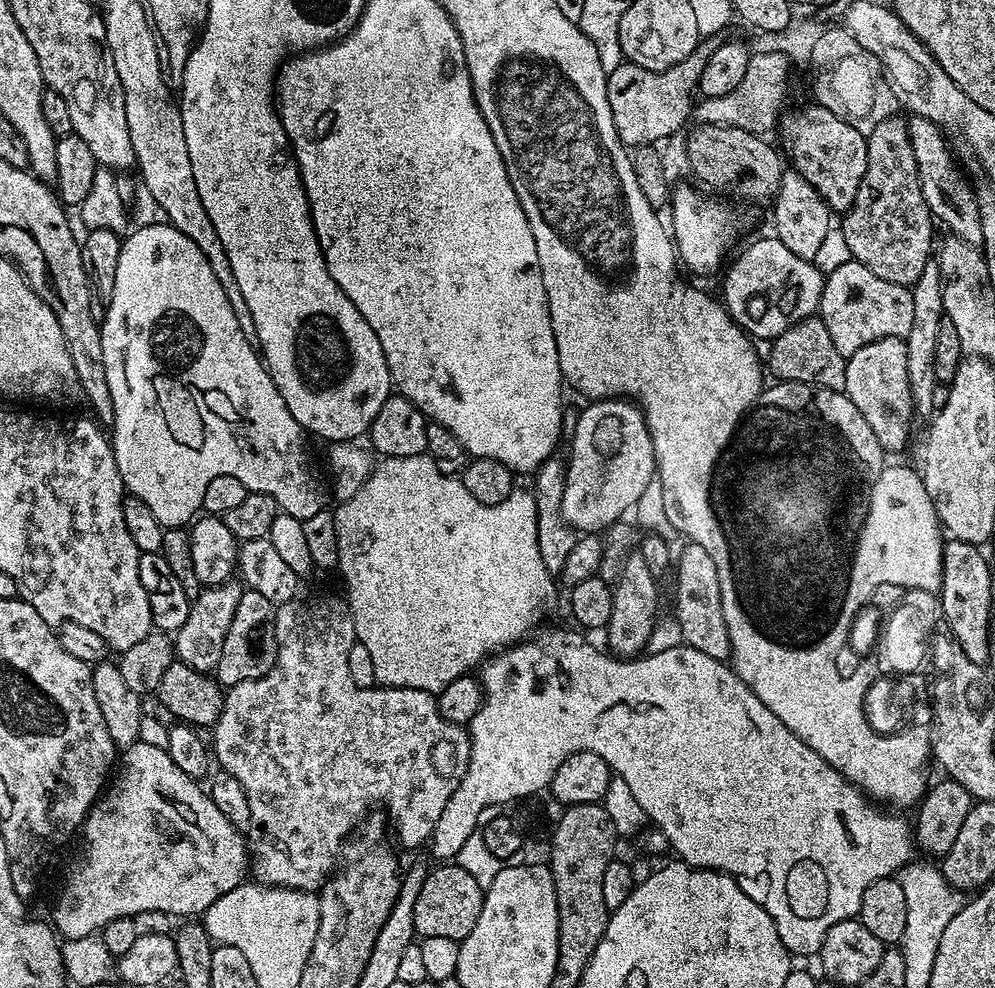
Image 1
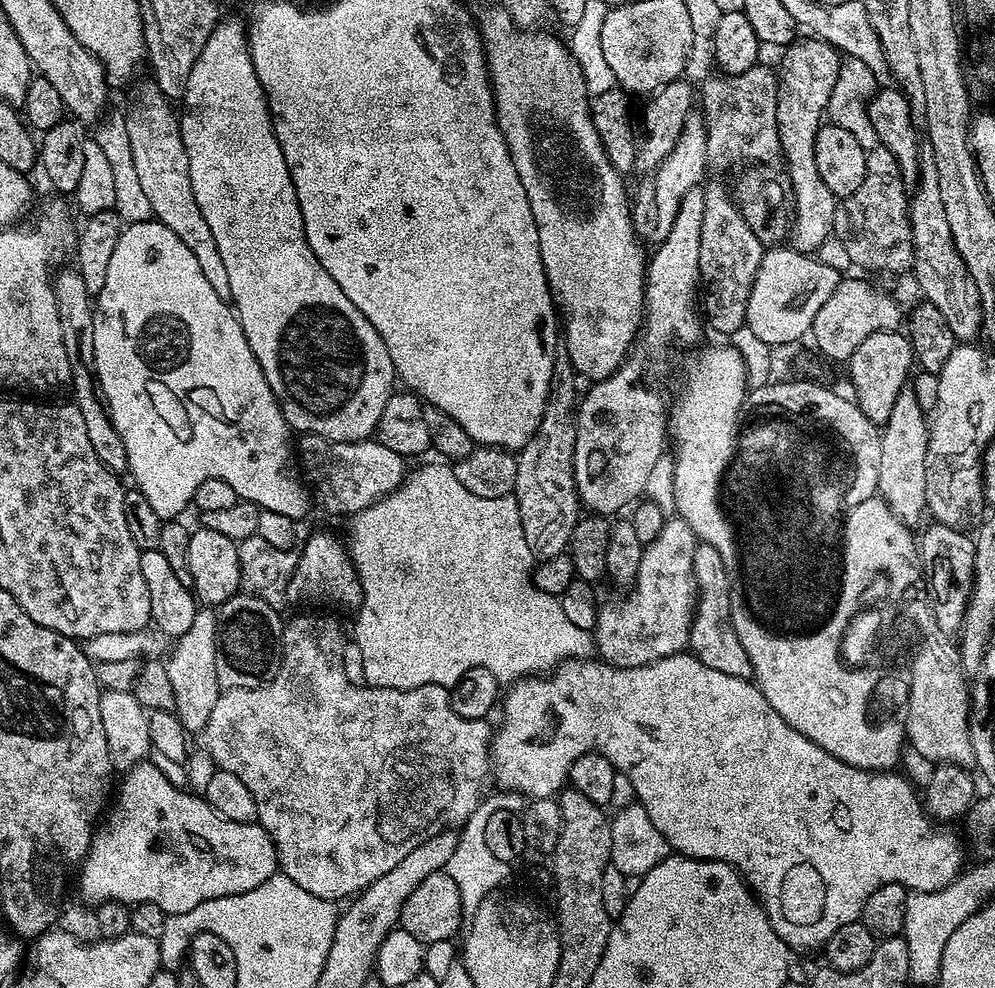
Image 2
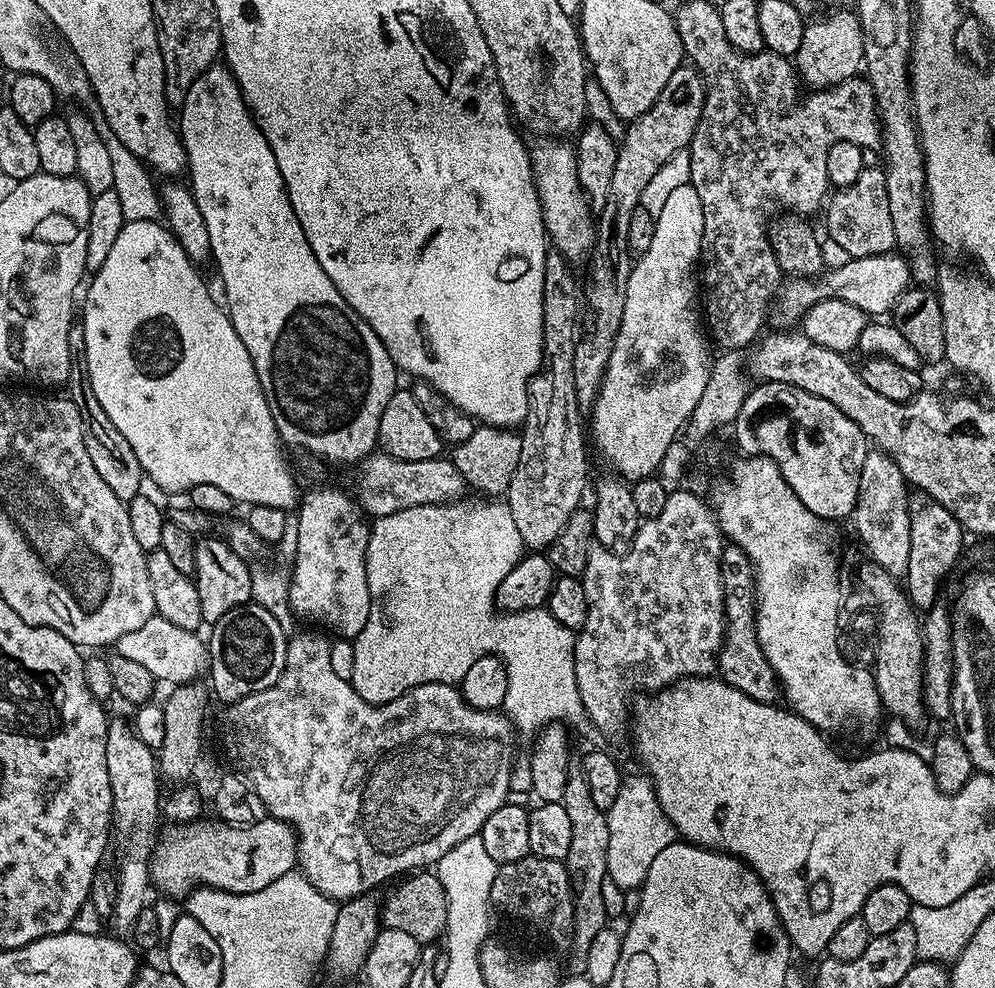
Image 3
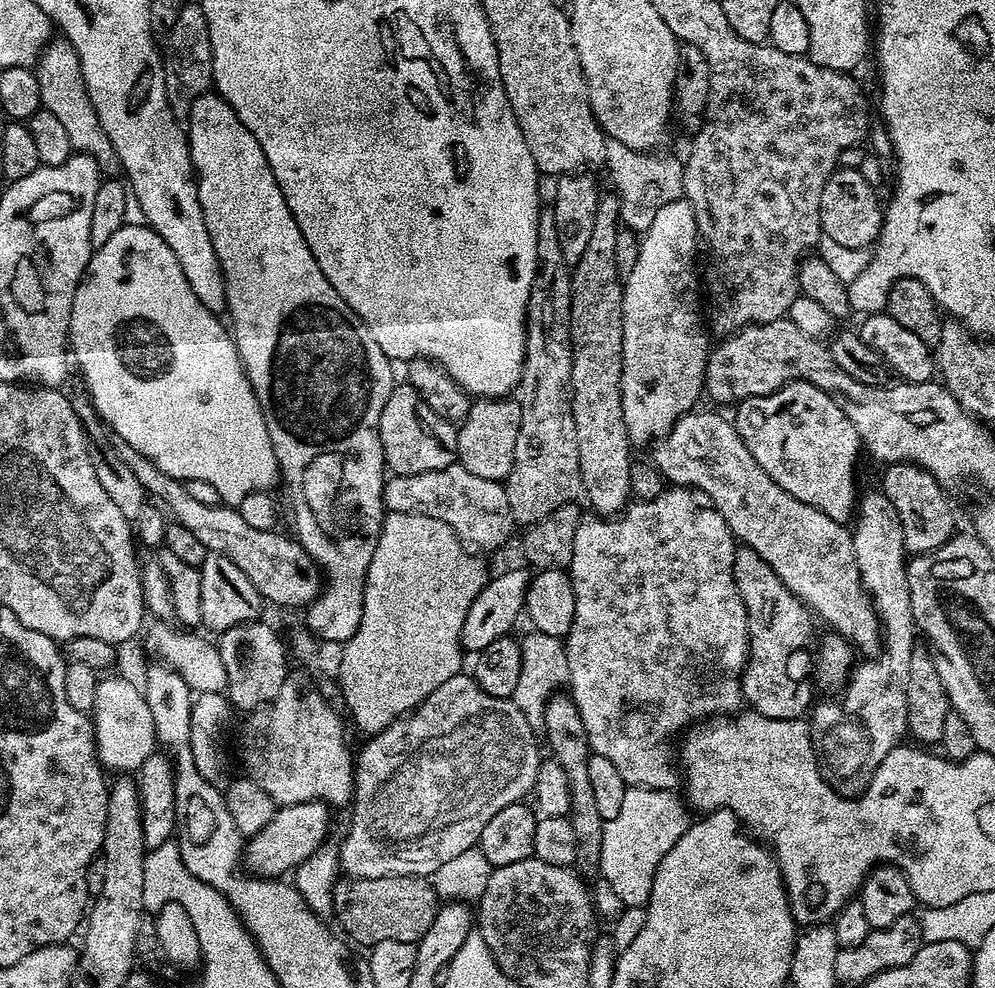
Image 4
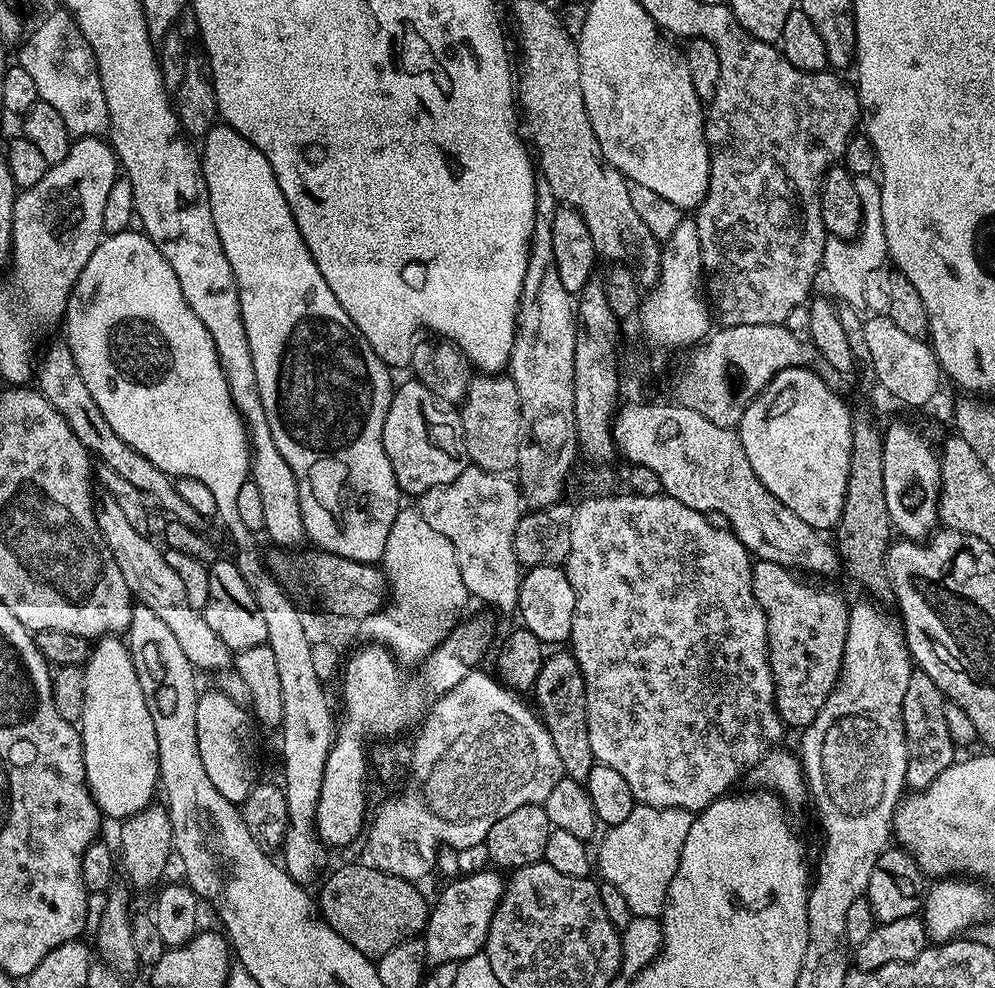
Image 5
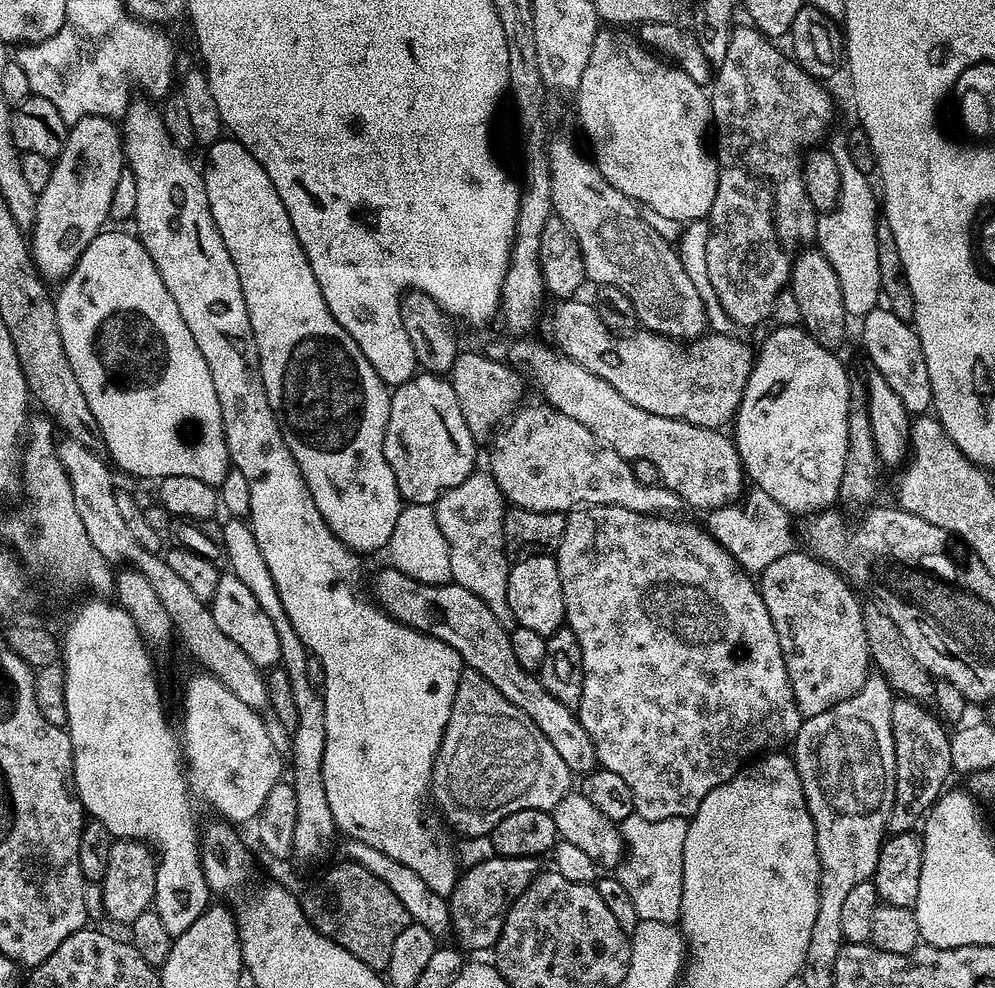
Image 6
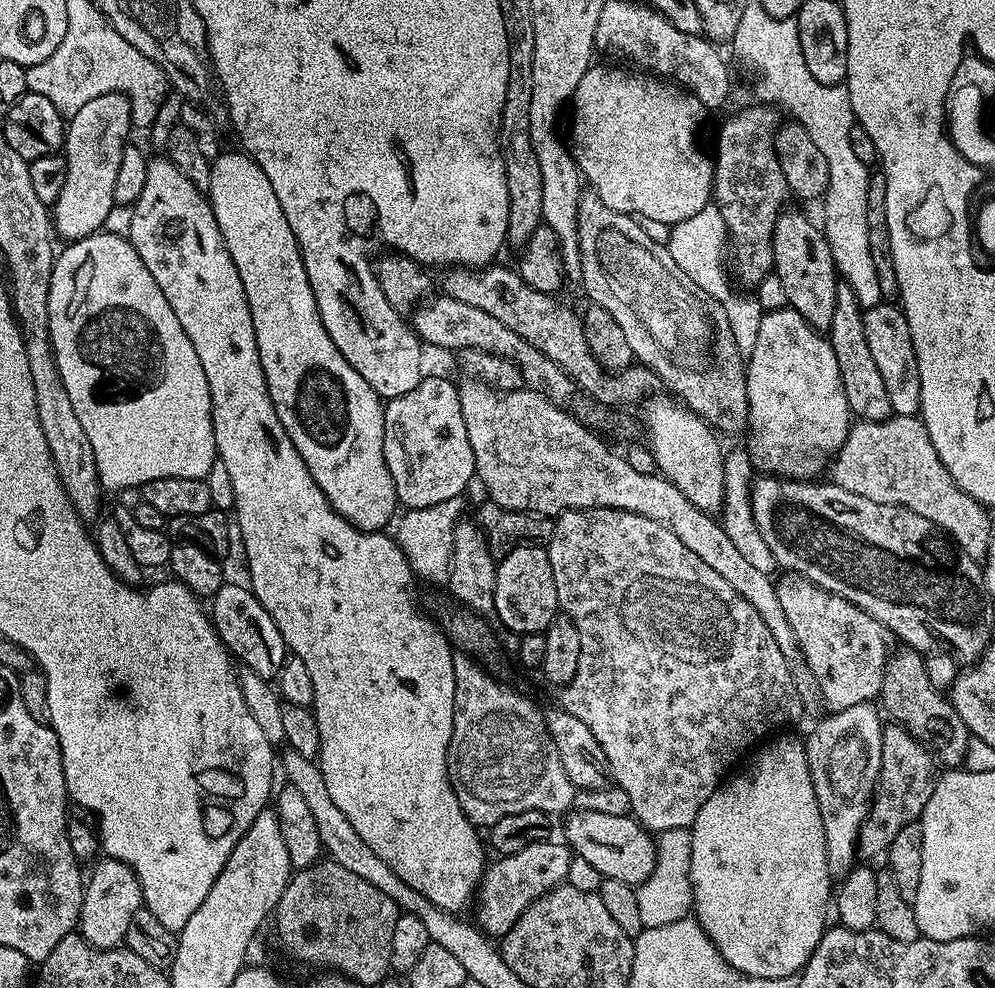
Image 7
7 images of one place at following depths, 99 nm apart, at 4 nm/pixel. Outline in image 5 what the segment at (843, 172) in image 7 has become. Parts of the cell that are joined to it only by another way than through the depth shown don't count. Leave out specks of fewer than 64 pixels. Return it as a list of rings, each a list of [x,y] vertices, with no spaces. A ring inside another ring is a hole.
[[[875,175],[854,178],[855,192],[862,206],[860,231],[851,238],[828,238],[824,241],[823,275],[828,275],[828,284],[836,291],[837,296],[848,306],[860,306],[868,292],[868,279],[872,272],[883,266],[890,253],[886,242],[884,226],[884,195],[881,181]]]

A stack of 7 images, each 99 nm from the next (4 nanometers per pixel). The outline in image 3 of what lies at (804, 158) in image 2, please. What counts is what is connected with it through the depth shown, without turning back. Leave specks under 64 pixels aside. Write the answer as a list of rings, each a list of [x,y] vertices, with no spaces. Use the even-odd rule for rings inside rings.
[[[855,11],[832,12],[825,20],[816,20],[805,27],[802,46],[798,46],[794,63],[796,71],[809,89],[832,88],[844,80],[853,79],[864,62],[864,35]]]

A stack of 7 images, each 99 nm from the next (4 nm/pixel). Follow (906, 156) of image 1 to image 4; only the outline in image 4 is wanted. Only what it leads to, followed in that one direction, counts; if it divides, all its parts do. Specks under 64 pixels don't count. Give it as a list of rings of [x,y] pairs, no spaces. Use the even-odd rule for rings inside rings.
[[[837,167],[822,186],[820,226],[823,235],[847,248],[871,249],[884,229],[884,208],[876,194],[877,189],[866,182],[859,168]]]

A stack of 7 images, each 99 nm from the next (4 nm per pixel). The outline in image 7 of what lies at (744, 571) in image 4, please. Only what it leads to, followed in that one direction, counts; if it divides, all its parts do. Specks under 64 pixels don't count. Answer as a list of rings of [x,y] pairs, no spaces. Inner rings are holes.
[[[784,572],[781,577],[781,580],[779,578],[775,581],[778,598],[782,602],[790,626],[794,629],[798,646],[814,672],[819,688],[818,696],[820,700],[824,699],[827,711],[841,712],[850,706],[875,701],[882,690],[882,678],[886,674],[890,649],[894,644],[894,637],[887,626],[878,622],[878,618],[866,614],[866,610],[854,606],[854,602],[810,582],[810,578],[799,576],[796,572]]]

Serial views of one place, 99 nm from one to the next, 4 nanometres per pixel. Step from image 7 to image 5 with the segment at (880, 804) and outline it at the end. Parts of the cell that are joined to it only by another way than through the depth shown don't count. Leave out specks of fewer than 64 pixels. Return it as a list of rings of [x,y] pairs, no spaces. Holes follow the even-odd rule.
[[[914,670],[910,674],[910,682],[906,686],[906,694],[902,697],[902,726],[906,738],[906,778],[905,785],[909,789],[919,790],[929,787],[939,779],[942,770],[946,770],[958,759],[958,745],[950,738],[950,729],[946,727],[946,697],[938,685],[930,678],[930,674]]]

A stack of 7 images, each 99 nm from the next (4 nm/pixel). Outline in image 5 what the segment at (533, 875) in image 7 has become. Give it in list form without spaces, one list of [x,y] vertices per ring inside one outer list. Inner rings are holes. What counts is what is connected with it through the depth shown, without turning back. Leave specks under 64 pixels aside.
[[[491,871],[472,872],[469,876],[460,876],[450,881],[441,890],[436,904],[434,900],[428,914],[428,924],[422,933],[429,965],[445,964],[451,960],[459,962],[483,953],[490,922],[494,918],[494,910],[498,910],[506,883],[499,871]]]

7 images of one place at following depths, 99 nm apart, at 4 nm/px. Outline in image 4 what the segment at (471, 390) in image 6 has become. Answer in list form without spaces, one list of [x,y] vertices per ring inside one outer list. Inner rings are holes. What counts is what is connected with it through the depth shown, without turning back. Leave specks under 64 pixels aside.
[[[480,398],[470,406],[470,414],[456,429],[456,458],[470,474],[501,482],[508,479],[514,466],[514,446],[518,446],[518,430],[522,426],[522,410],[516,398]]]

